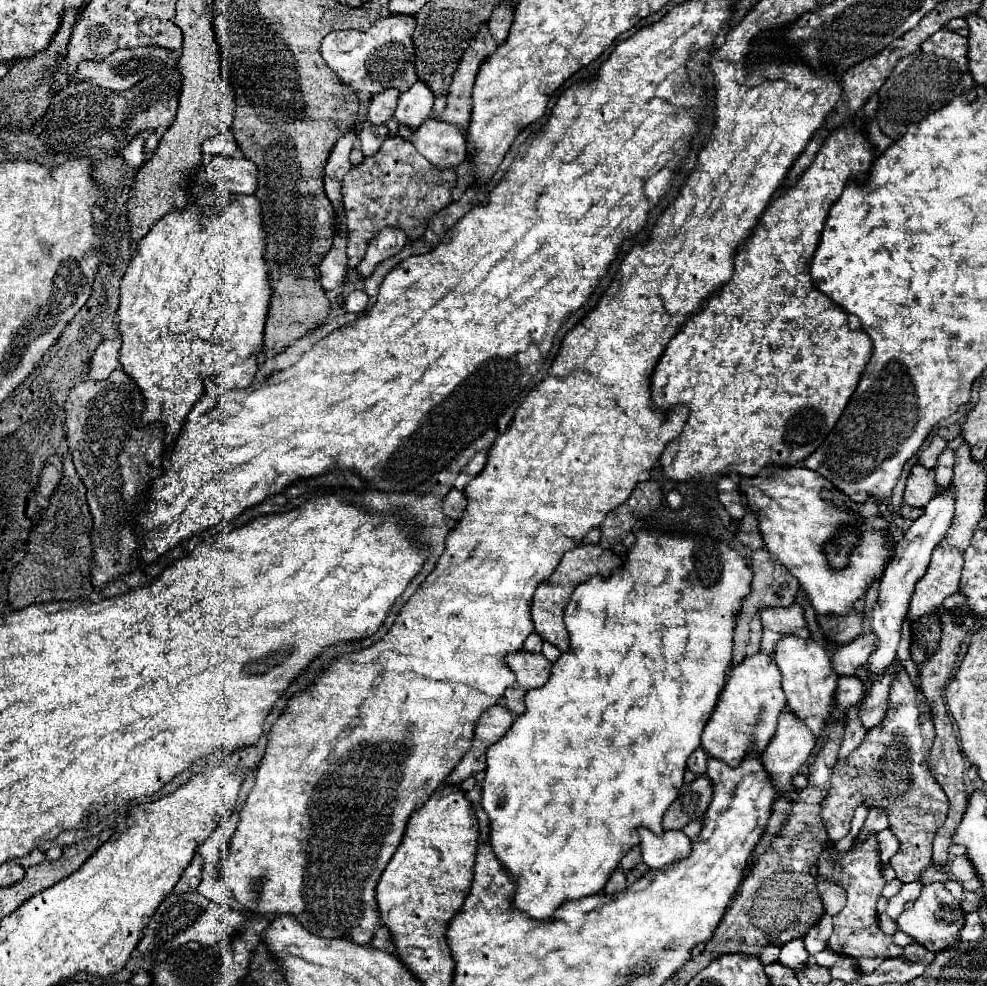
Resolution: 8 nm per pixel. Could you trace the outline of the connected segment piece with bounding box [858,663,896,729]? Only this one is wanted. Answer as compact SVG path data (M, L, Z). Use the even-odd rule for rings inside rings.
M892 663L892 667L888 667L886 675L882 675L874 681L874 685L870 689L870 695L866 695L866 699L858 707L858 717L864 725L864 729L876 727L886 715L886 703L888 703L888 691L890 691L890 683L892 683L894 665L896 663Z

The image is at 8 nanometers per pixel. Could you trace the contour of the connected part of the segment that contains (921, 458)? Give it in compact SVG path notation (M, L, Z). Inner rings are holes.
M936 435L936 437L932 439L932 443L918 455L918 463L924 465L924 467L934 467L934 465L936 465L936 459L938 459L938 455L944 451L946 443L948 443L946 439L942 439L940 435Z

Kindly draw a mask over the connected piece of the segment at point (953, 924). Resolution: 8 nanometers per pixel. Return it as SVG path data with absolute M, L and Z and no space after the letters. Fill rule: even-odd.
M930 883L930 885L924 885L914 907L910 911L904 911L896 923L900 931L910 935L914 941L920 941L920 945L924 945L928 951L938 953L958 941L960 929L964 927L964 917L966 913L962 911L960 903L952 897L952 893L942 883Z

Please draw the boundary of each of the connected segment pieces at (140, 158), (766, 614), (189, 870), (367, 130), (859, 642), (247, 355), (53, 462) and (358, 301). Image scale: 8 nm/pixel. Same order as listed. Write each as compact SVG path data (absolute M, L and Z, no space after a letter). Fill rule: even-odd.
M140 133L140 137L132 137L132 141L128 143L128 147L124 149L122 155L128 165L140 167L144 163L144 135Z
M794 603L792 607L768 607L760 611L764 637L762 637L762 649L774 651L776 641L784 633L792 633L798 637L810 637L810 627L804 617L804 605Z
M200 853L194 855L192 863L186 867L186 871L182 873L182 877L178 879L174 891L176 893L186 893L186 891L194 891L200 885L200 875L202 875L202 867L204 867L204 859Z
M364 121L362 123L362 129L360 129L360 149L366 157L370 155L376 155L380 145L386 141L388 137L388 127L386 125L372 125L370 121Z
M870 633L870 637L860 635L856 637L852 643L838 647L836 651L832 651L830 661L832 661L832 669L838 675L856 675L856 671L866 665L868 655L872 653L872 645L876 645L876 637L874 633Z
M236 195L234 201L230 201L224 211L214 213L212 207L198 207L194 203L190 203L184 209L176 209L172 213L166 213L166 217L162 217L156 225L152 225L152 229L144 235L144 239L140 239L136 255L132 257L124 277L120 279L120 307L118 307L118 331L122 335L122 349L120 349L120 365L122 369L138 383L138 387L142 389L142 395L146 397L146 407L144 407L144 421L152 423L152 421L162 421L166 423L166 447L172 447L172 441L178 437L188 411L194 407L194 403L198 401L198 397L206 395L206 381L214 383L214 385L222 385L228 391L236 391L242 387L248 387L250 381L254 379L256 371L258 371L258 353L262 349L262 339L264 339L264 325L268 319L268 305L272 299L272 281L270 281L270 269L268 269L268 261L266 261L266 233L264 233L264 221L260 221L260 201L256 201L256 195ZM226 319L248 319L246 325L242 323L234 323L234 321L226 321Z
M56 454L47 460L42 468L38 482L38 493L50 497L58 486L62 472L62 455Z
M352 291L346 297L346 311L350 313L364 313L368 307L368 295L364 291Z

